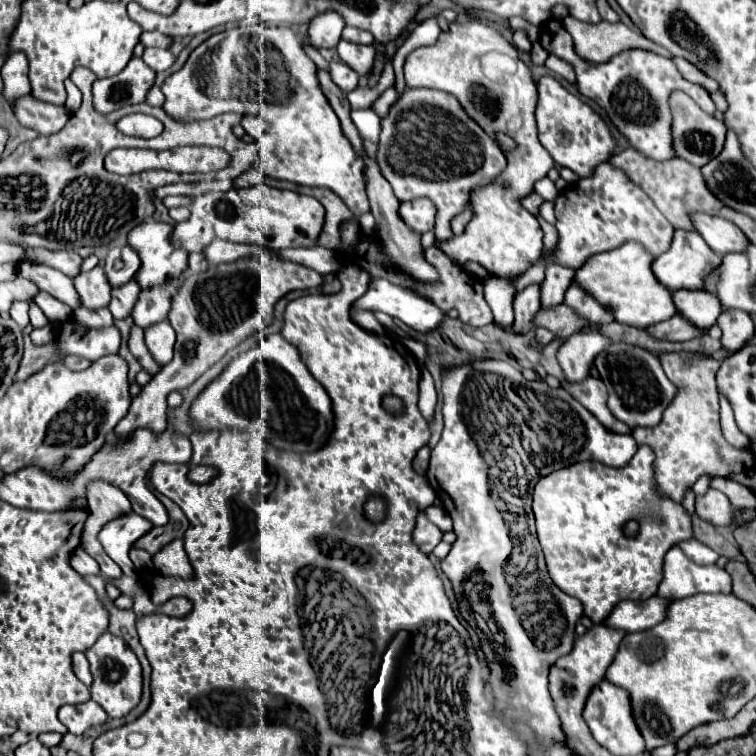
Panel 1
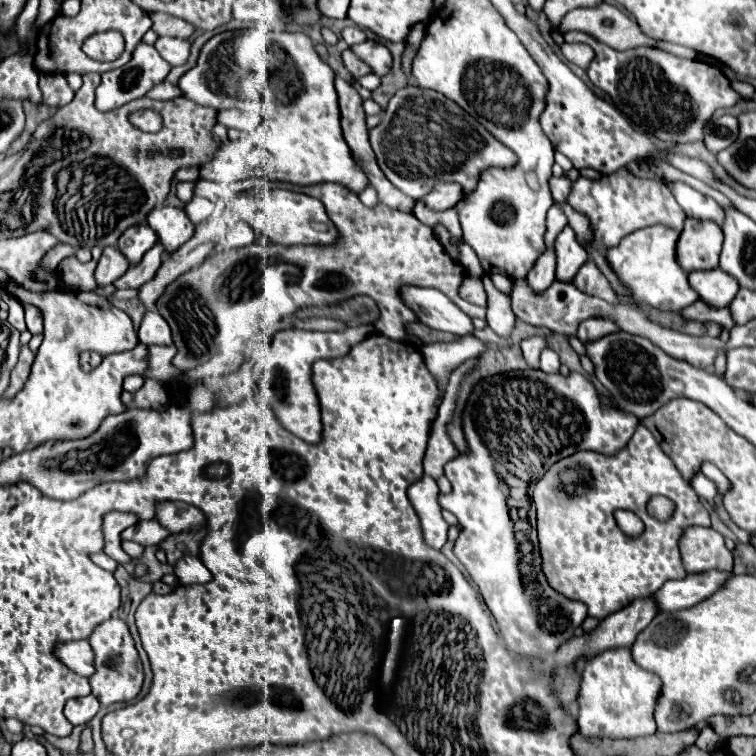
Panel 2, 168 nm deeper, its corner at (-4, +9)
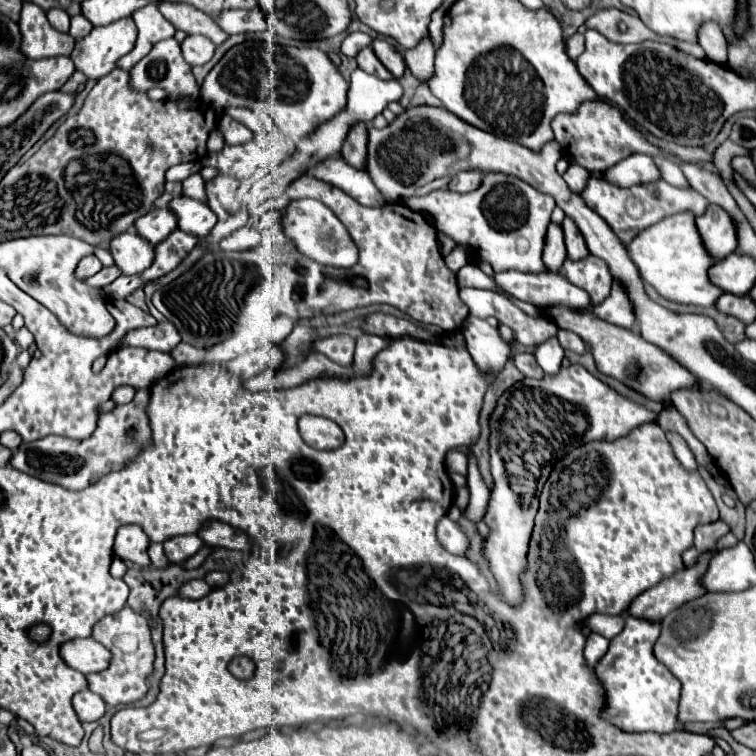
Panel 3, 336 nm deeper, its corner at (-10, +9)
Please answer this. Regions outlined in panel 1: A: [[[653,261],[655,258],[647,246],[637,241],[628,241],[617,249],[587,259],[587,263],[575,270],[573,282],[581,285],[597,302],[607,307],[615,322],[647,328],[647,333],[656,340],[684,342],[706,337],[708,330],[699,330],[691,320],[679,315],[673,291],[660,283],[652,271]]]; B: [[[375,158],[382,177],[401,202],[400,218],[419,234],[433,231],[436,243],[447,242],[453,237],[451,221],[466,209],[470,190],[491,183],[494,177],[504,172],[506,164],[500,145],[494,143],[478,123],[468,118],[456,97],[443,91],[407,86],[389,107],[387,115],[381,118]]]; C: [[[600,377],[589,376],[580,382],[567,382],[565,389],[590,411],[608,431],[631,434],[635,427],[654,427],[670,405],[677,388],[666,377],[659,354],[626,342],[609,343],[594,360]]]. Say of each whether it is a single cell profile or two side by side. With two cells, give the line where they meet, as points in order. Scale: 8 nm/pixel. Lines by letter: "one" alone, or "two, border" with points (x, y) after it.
A: two, border (678, 314), (676, 313), (666, 320), (655, 322), (647, 328)
B: two, border (401, 202), (420, 196), (429, 198), (436, 207), (433, 230)
C: two, border (598, 378), (602, 381), (606, 390), (607, 408), (631, 429)

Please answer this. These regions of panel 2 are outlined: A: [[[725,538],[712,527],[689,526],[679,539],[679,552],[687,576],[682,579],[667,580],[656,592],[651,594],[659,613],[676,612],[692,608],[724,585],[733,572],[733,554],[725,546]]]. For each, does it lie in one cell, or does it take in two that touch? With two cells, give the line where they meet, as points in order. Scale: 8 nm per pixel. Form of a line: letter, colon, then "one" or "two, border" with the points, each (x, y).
A: two, border (687, 574), (701, 573), (704, 570), (711, 569), (730, 574)

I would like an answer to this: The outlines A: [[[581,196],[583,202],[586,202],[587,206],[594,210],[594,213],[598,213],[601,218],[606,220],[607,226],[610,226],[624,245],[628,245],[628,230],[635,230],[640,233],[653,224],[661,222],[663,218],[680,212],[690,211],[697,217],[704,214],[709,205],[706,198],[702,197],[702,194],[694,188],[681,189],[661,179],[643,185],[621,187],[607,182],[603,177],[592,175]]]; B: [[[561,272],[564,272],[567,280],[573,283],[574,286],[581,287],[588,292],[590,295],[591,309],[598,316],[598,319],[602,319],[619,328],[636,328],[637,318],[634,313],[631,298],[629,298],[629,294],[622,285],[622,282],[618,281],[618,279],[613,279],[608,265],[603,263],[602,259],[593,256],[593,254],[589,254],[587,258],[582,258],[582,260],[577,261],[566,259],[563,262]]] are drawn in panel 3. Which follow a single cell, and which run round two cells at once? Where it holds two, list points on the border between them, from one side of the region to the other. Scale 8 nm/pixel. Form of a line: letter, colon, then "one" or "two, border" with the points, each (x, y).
A: one
B: two, border (613, 279), (609, 293), (598, 305), (591, 307)

